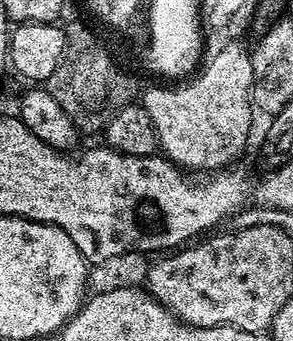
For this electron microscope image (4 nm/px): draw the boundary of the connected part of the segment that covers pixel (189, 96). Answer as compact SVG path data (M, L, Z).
M226 43L216 50L217 54L206 60L188 79L174 84L174 89L164 89L157 85L140 94L140 104L150 116L160 152L174 165L186 171L216 171L224 169L245 149L249 141L249 132L253 129L253 58L250 50L241 43Z

